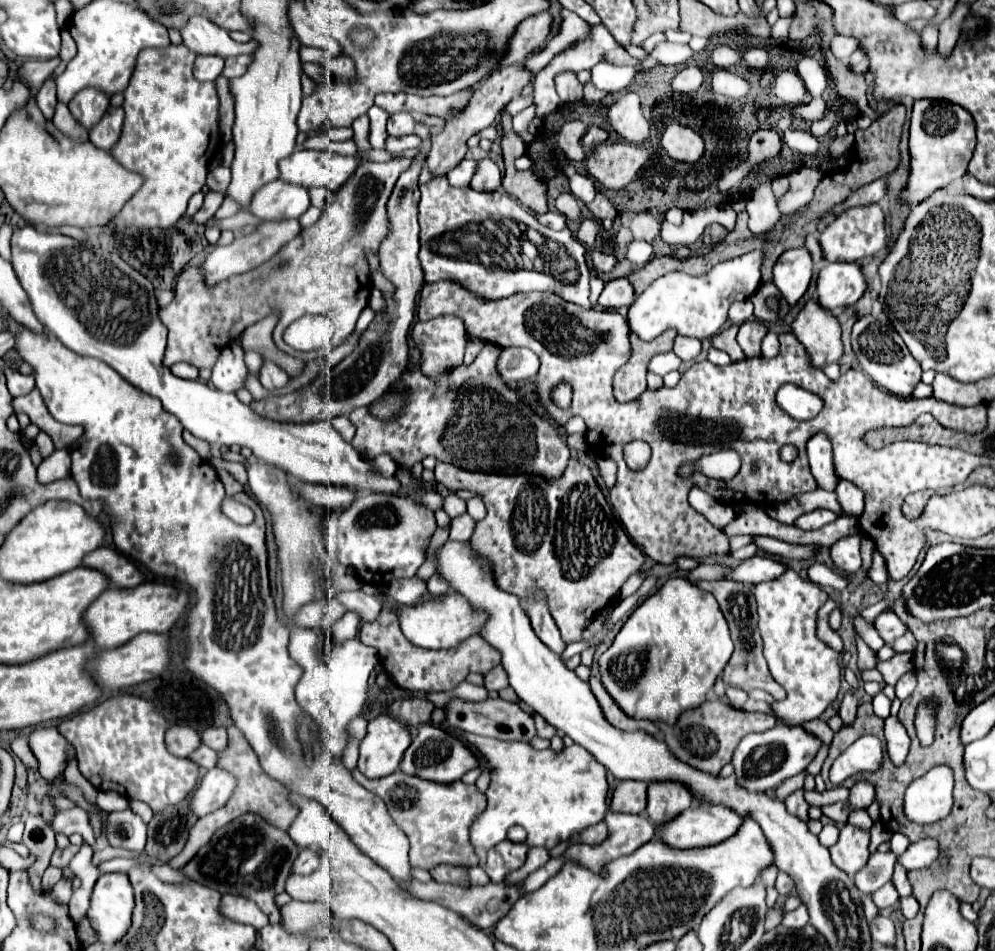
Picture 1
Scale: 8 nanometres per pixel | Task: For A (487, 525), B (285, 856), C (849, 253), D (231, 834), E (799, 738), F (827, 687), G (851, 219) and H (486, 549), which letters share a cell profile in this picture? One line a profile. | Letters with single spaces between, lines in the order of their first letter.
A H
B D
C G
E
F

